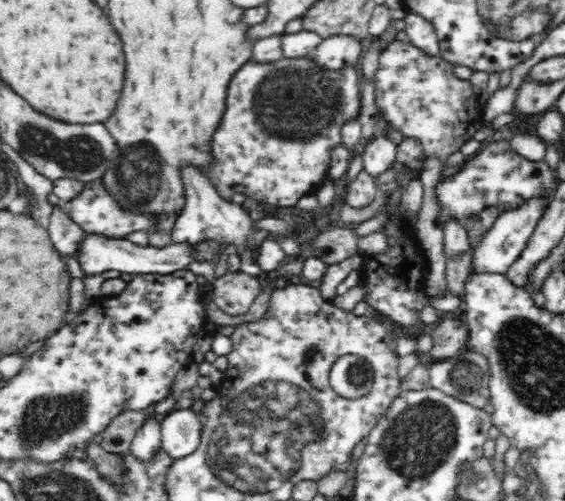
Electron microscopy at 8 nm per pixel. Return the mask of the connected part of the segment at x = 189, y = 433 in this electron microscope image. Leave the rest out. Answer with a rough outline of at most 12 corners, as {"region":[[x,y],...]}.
{"region":[[178,406],[160,423],[161,445],[173,460],[199,447],[202,423]]}

